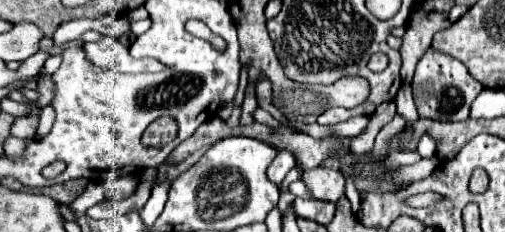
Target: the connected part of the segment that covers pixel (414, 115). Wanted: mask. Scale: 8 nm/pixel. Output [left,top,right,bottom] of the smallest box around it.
[396,84,420,128]

